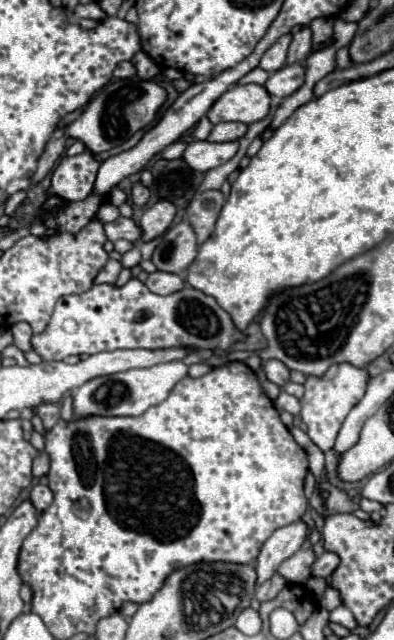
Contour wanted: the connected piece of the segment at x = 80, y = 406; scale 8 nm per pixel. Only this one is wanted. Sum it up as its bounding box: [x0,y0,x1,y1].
[73,360,187,418]

